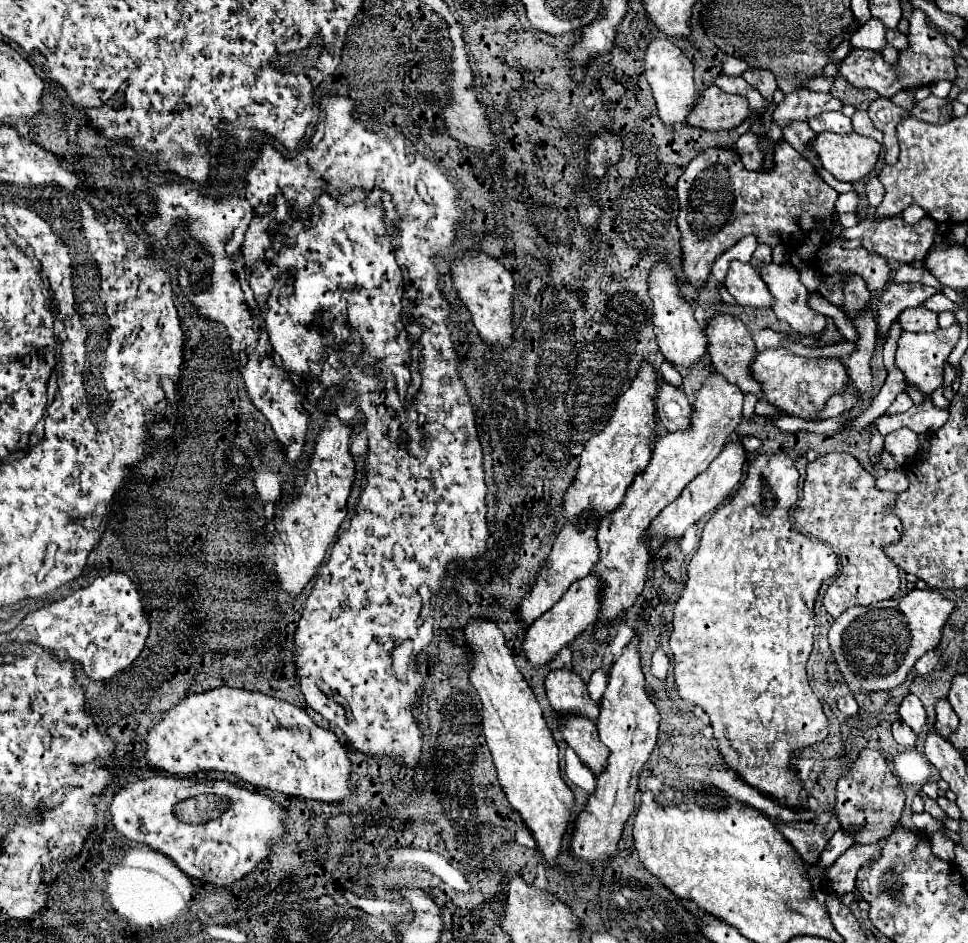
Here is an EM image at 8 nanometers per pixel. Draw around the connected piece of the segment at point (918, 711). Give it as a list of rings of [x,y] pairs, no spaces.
[[[908,695],[902,703],[900,703],[900,717],[902,721],[914,731],[914,733],[920,733],[926,725],[926,711],[924,711],[924,705],[922,701],[916,697],[916,695]]]

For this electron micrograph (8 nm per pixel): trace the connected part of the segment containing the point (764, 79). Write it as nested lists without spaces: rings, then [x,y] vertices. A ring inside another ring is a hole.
[[[748,69],[744,75],[742,75],[754,89],[758,89],[766,101],[772,99],[772,93],[776,91],[776,77],[772,73],[768,73],[766,69]]]

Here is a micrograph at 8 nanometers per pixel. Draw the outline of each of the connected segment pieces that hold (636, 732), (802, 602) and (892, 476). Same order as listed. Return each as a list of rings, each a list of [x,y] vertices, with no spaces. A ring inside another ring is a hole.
[[[640,635],[624,647],[620,659],[610,669],[608,687],[600,701],[600,717],[596,721],[600,741],[610,749],[608,767],[596,777],[596,795],[588,797],[586,809],[576,819],[576,831],[572,839],[572,851],[596,865],[598,861],[610,861],[616,853],[622,827],[634,811],[634,795],[638,789],[638,775],[656,747],[660,725],[658,707],[648,699],[644,689],[644,673],[640,665]]]
[[[776,453],[776,455],[758,455],[750,467],[748,467],[748,475],[746,481],[740,485],[740,489],[732,495],[732,499],[728,499],[724,505],[720,505],[714,515],[710,517],[710,521],[706,523],[702,535],[700,535],[700,545],[698,551],[694,553],[694,557],[688,563],[688,581],[686,581],[686,589],[682,591],[676,609],[674,609],[674,621],[672,621],[672,633],[670,633],[670,649],[672,649],[672,661],[674,661],[674,681],[678,685],[678,693],[684,701],[700,705],[712,721],[714,727],[714,735],[720,739],[720,751],[724,753],[724,761],[728,767],[732,767],[734,771],[738,771],[742,775],[742,779],[756,787],[758,791],[776,797],[776,801],[786,803],[788,807],[800,807],[800,779],[796,777],[796,773],[792,771],[790,759],[808,745],[820,743],[824,741],[824,737],[828,735],[828,727],[826,727],[826,715],[822,711],[822,703],[820,699],[812,693],[812,689],[808,687],[808,679],[806,679],[806,661],[808,655],[812,651],[812,631],[814,631],[814,601],[818,597],[818,589],[826,579],[832,579],[838,571],[838,563],[836,563],[836,553],[816,541],[816,539],[808,539],[802,533],[798,533],[792,523],[788,521],[788,509],[796,503],[798,499],[798,471],[792,463],[792,459],[784,453]]]
[[[898,469],[898,471],[888,471],[886,475],[882,475],[882,477],[876,479],[876,487],[882,489],[882,491],[900,493],[904,487],[908,487],[908,479],[904,477],[904,471],[902,471],[902,469]]]

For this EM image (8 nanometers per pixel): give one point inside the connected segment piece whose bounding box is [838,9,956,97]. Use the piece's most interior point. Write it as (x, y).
(928, 59)

